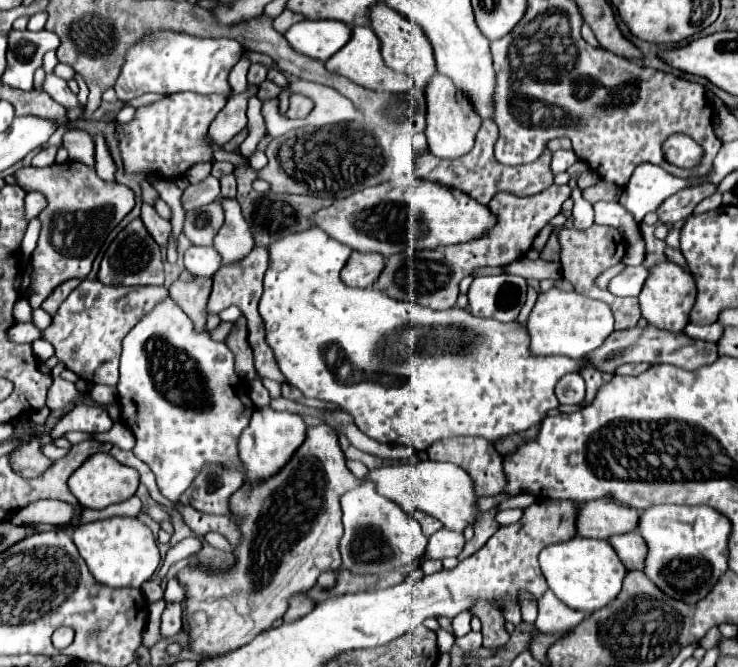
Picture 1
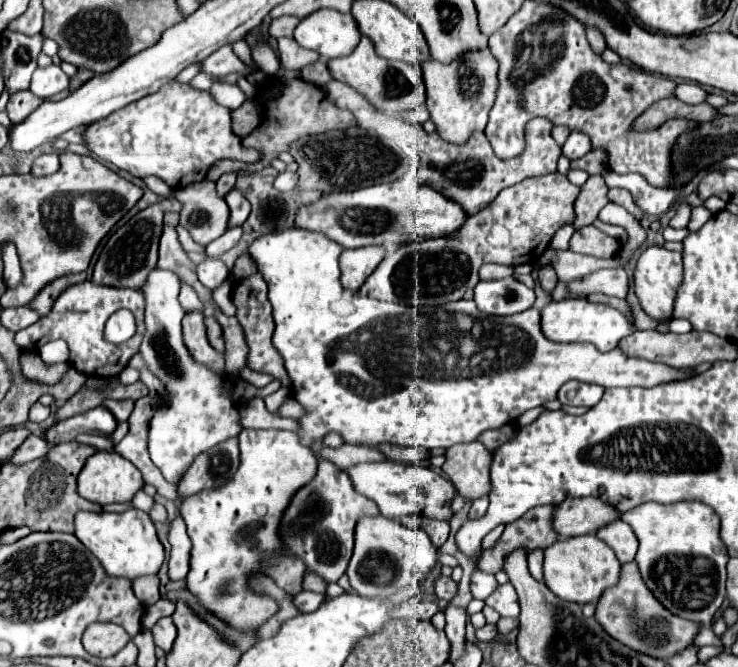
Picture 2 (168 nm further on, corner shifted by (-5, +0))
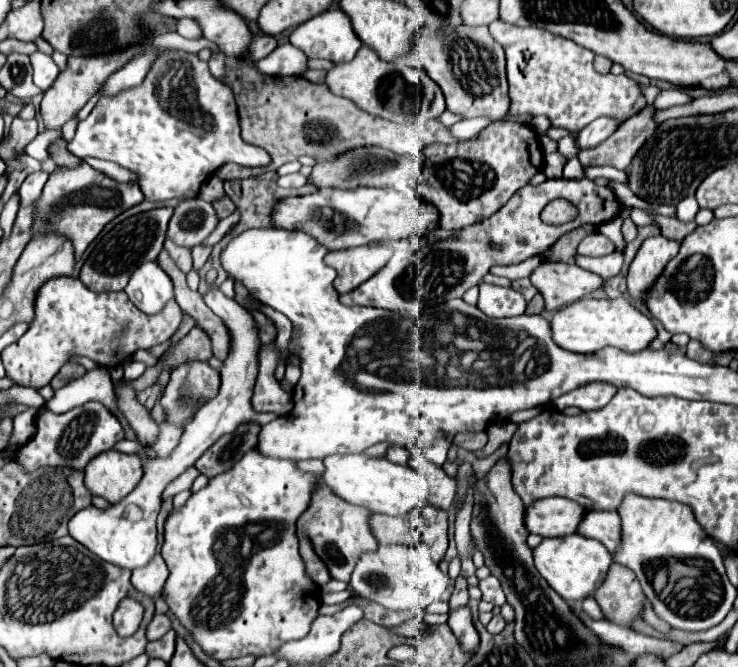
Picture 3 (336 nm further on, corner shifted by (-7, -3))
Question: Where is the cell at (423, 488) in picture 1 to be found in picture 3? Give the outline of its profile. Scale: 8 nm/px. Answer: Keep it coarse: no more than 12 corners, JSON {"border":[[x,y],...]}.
{"border":[[368,454],[324,458],[348,504],[398,516],[426,502],[426,476]]}

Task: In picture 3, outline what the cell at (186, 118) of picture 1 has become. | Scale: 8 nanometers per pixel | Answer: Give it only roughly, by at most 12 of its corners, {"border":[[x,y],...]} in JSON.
{"border":[[162,52],[102,96],[68,150],[138,174],[150,202],[196,198],[240,138],[208,62]]}

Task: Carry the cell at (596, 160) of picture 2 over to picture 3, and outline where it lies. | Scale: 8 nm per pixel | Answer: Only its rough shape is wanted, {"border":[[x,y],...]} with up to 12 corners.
{"border":[[654,106],[628,118],[596,148],[580,150],[582,166],[626,170],[656,130]]}

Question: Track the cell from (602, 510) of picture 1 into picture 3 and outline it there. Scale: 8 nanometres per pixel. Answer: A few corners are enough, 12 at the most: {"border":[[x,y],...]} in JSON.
{"border":[[566,498],[526,506],[528,534],[574,534],[584,508]]}

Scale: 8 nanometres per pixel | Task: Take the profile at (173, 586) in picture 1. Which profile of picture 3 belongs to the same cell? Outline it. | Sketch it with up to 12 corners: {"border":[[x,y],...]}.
{"border":[[156,614],[146,638],[158,640],[170,630],[168,616]]}

